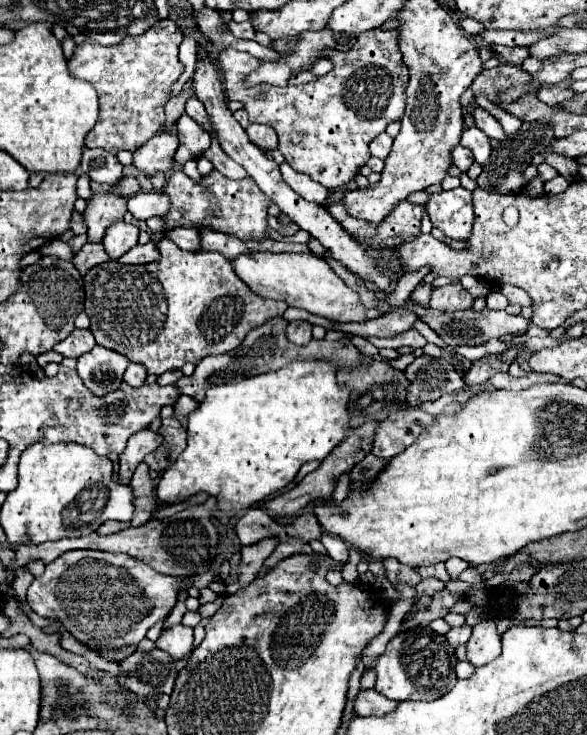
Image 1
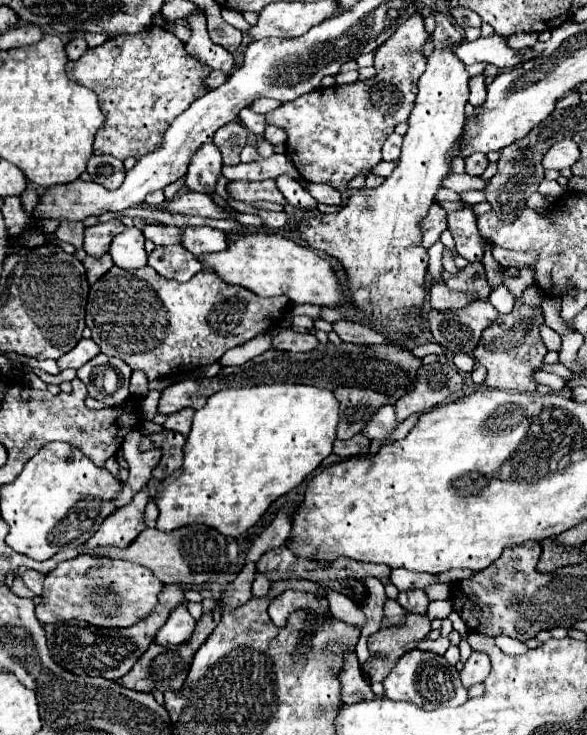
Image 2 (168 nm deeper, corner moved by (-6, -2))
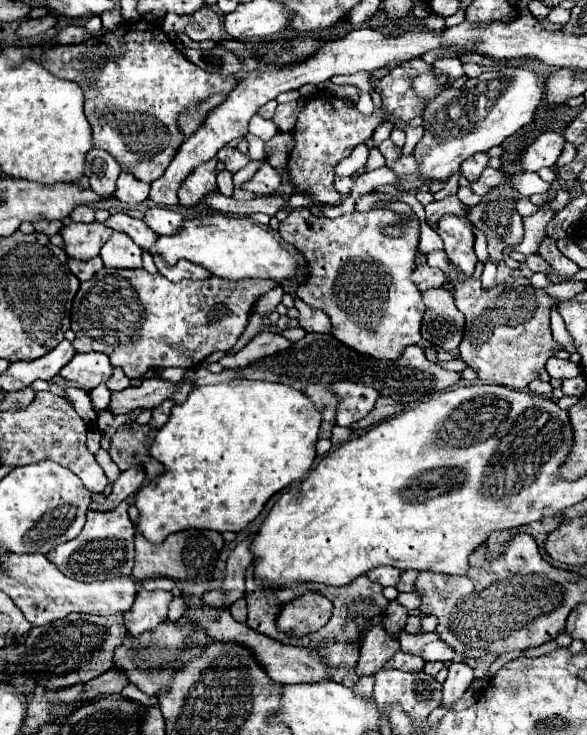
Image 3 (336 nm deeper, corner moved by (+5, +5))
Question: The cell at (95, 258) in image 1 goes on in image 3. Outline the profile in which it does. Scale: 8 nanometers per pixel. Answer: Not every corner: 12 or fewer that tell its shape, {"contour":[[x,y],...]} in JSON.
{"contour":[[96,256],[90,262],[70,260],[70,270],[80,282],[90,280],[102,268]]}

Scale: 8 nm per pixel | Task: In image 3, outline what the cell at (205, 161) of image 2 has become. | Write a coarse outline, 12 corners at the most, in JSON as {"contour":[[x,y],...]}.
{"contour":[[218,158],[200,164],[178,192],[184,208],[218,192]]}

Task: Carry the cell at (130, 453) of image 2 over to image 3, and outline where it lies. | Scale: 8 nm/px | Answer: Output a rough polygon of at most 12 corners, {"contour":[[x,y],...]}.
{"contour":[[134,466],[120,474],[112,494],[94,510],[108,512],[144,482],[144,470]]}

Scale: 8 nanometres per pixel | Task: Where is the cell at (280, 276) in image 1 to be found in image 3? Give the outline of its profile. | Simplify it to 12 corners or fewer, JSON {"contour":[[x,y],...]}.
{"contour":[[220,212],[148,252],[226,280],[294,278],[270,230]]}

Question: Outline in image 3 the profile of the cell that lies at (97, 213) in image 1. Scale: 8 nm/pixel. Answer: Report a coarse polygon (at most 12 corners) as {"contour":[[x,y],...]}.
{"contour":[[100,222],[62,226],[64,252],[92,260],[112,236]]}

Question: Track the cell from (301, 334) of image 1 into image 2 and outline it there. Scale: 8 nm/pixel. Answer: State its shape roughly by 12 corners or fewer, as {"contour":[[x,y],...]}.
{"contour":[[291,327],[273,337],[273,349],[311,351],[319,341],[309,331]]}

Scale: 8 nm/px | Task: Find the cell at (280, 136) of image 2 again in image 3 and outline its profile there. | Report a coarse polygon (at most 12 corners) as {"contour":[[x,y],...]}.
{"contour":[[304,98],[278,104],[272,122],[280,132],[294,128]]}

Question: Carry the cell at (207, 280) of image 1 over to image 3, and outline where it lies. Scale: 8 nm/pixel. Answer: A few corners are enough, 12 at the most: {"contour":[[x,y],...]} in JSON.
{"contour":[[102,268],[72,346],[128,378],[228,352],[274,280]]}

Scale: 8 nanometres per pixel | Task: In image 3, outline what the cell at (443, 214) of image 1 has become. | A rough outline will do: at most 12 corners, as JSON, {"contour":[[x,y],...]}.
{"contour":[[442,216],[438,234],[452,264],[472,276],[474,226],[464,216]]}

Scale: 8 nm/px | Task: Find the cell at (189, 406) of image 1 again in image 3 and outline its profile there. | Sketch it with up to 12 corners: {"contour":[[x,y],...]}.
{"contour":[[164,400],[152,410],[150,428],[156,430],[168,422],[172,400]]}

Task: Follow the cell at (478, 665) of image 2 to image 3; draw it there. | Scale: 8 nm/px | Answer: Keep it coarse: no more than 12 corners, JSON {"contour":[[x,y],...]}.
{"contour":[[462,662],[448,666],[442,704],[454,706],[472,684],[474,672]]}

